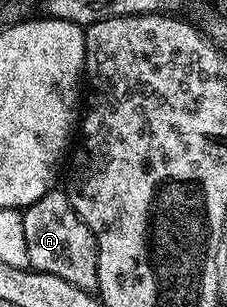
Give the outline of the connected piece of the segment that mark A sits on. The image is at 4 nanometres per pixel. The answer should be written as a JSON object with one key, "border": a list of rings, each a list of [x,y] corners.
{"border":[[[54,189],[39,201],[24,208],[23,237],[27,237],[29,267],[35,271],[63,277],[71,285],[84,291],[97,290],[97,242],[91,229],[75,213],[64,190]]]}

